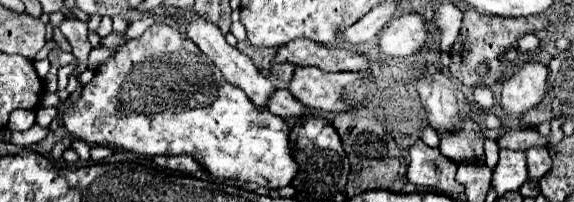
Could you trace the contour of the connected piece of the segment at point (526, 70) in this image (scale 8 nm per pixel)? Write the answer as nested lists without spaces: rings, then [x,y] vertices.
[[[527,62],[509,80],[503,82],[501,108],[519,118],[529,108],[537,106],[545,94],[547,66],[541,62]]]

